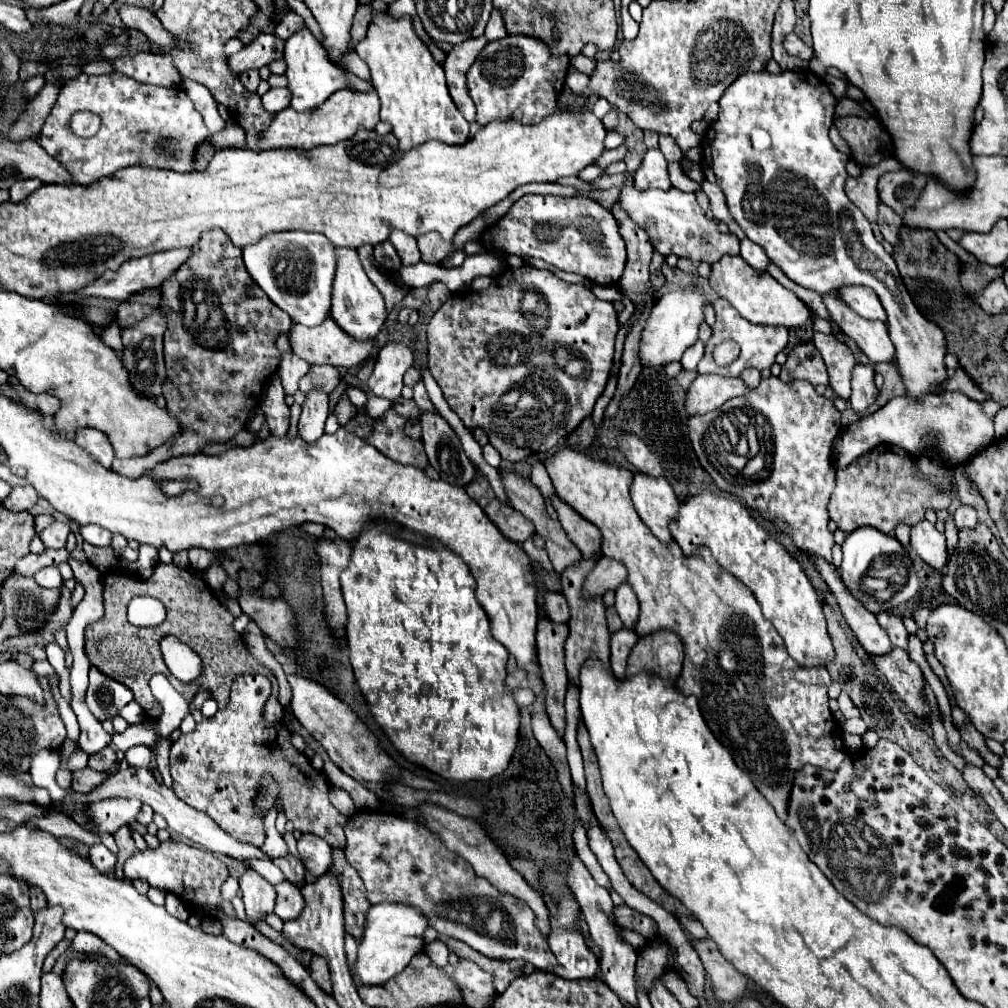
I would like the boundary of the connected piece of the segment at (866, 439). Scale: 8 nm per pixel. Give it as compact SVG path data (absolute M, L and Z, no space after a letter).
M961 391L927 393L917 399L903 395L891 399L883 409L851 423L835 441L833 459L837 459L837 467L845 467L873 447L881 443L891 443L905 449L907 453L935 451L945 463L957 467L967 463L983 447L987 447L987 443L991 441L991 429L993 421L981 411L981 405Z

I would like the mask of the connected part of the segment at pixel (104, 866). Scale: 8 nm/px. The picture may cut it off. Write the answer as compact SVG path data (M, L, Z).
M95 843L89 851L89 861L97 867L97 871L101 873L111 873L115 871L115 863L117 863L117 857L103 845L103 843Z

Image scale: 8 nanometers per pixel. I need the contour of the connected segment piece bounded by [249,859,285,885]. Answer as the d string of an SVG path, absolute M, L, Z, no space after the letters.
M255 859L255 861L249 861L249 867L255 867L255 871L259 871L273 885L279 885L279 883L285 881L285 875L281 873L281 869L273 861L263 861L263 859L259 861L259 859Z

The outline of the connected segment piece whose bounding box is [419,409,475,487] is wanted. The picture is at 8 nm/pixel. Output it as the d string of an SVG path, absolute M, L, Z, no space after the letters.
M421 409L419 421L427 459L439 473L441 481L457 487L467 485L473 479L475 469L467 459L455 429L437 411Z

